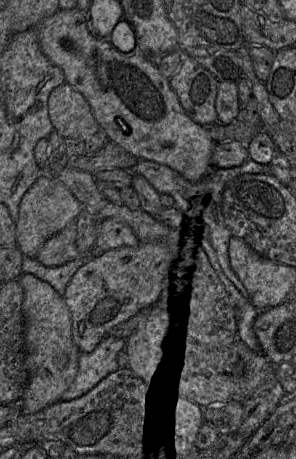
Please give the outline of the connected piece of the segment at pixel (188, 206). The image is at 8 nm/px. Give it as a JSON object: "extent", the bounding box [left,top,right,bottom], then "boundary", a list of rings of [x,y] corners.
{"extent":[129,159,270,299],"boundary":[[[139,159],[139,161],[133,165],[129,171],[132,174],[140,174],[144,176],[159,194],[169,194],[172,196],[175,201],[174,206],[183,212],[187,221],[198,221],[206,226],[208,230],[206,244],[208,244],[213,250],[216,260],[227,278],[235,285],[243,297],[249,299],[247,289],[230,265],[228,246],[232,236],[223,223],[222,203],[229,185],[235,179],[246,175],[270,175],[269,165],[262,165],[249,159],[245,164],[239,167],[224,171],[213,171],[197,183],[192,183],[186,180],[180,173],[169,166],[151,160]]]}

